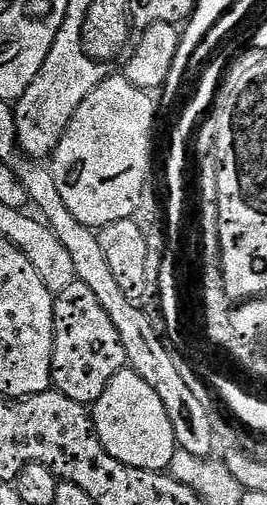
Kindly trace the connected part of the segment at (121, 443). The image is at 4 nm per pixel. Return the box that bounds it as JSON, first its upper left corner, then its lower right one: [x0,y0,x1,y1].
[96,381,178,473]

